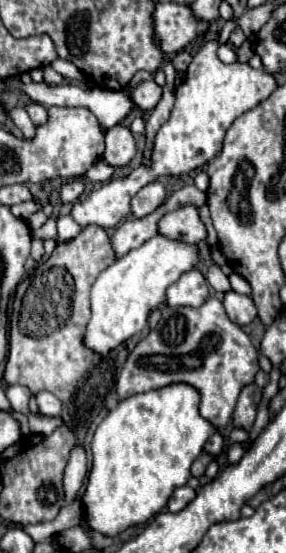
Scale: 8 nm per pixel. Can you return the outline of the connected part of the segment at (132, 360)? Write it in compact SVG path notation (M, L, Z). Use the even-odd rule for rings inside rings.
M209 297L205 301L205 305L201 305L199 309L163 307L163 317L157 323L157 327L153 331L149 331L149 335L135 345L135 349L129 353L129 357L125 361L121 375L117 379L117 399L123 401L127 397L133 397L135 393L147 393L151 389L161 389L163 385L187 383L187 385L195 387L201 395L201 403L199 403L201 417L211 421L211 425L215 429L223 429L231 421L241 387L253 383L253 377L257 375L257 371L259 371L259 353L253 347L251 339L243 333L243 329L239 325L235 325L227 317L223 303L215 297Z

